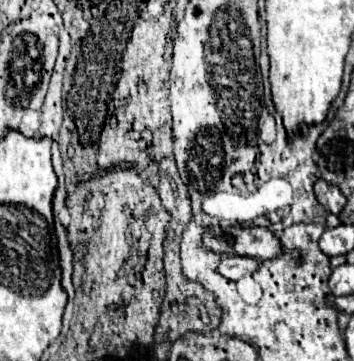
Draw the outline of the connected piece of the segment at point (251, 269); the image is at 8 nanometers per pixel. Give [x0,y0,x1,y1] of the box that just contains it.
[220,256,260,280]

